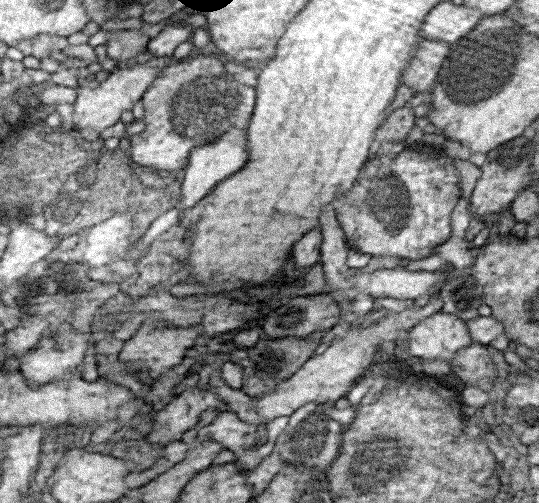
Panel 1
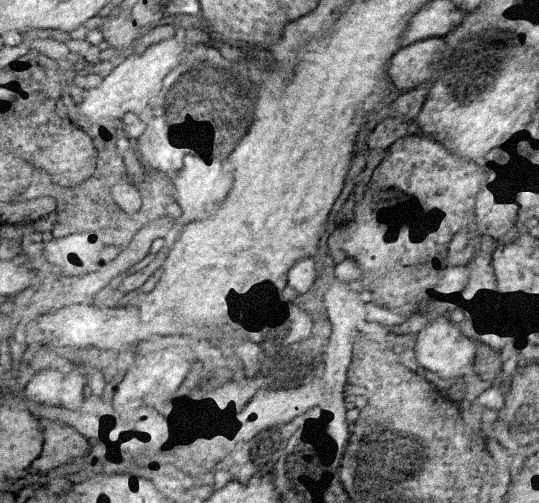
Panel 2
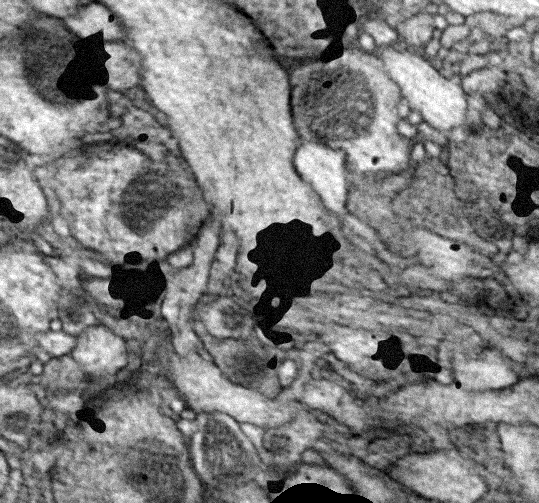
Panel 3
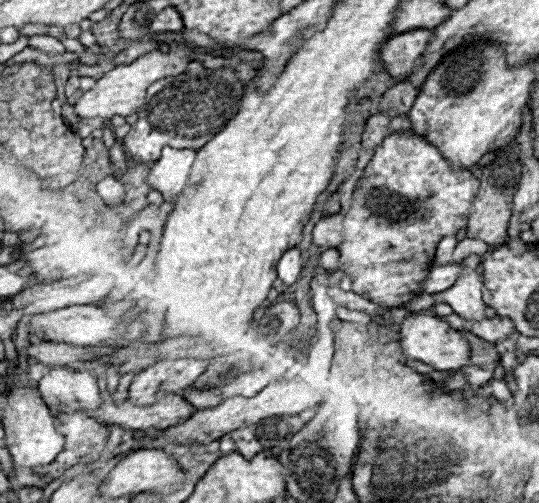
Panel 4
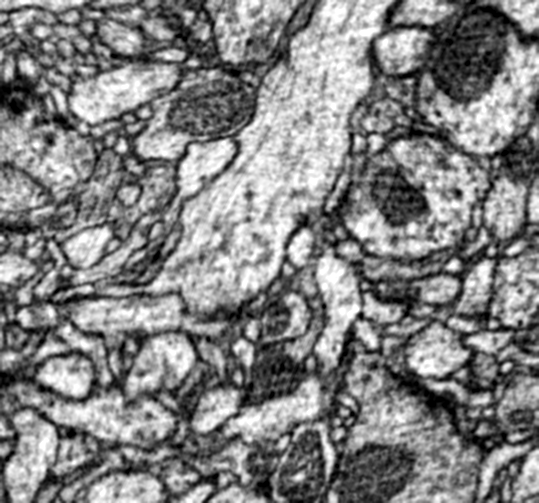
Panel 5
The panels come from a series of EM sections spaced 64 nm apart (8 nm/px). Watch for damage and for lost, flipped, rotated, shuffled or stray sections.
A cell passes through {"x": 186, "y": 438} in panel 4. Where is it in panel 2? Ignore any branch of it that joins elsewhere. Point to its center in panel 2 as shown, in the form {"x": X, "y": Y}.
{"x": 267, "y": 408}

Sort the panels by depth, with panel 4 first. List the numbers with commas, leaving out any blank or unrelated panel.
4, 2, 5, 3, 1

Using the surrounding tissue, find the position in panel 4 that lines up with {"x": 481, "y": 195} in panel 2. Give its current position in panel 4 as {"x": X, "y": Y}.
{"x": 473, "y": 201}

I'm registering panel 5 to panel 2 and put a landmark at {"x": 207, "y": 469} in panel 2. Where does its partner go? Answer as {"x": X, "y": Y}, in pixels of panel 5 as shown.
{"x": 212, "y": 465}

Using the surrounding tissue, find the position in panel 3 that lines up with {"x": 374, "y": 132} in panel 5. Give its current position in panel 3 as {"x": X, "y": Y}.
{"x": 157, "y": 144}

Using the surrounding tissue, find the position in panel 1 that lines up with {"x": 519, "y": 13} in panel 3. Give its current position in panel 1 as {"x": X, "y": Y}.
{"x": 10, "y": 35}

